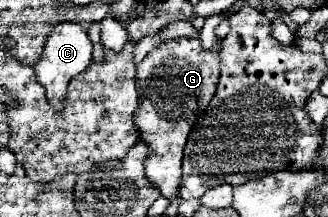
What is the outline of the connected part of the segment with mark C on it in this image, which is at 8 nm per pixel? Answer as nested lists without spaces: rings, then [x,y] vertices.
[[[74,22],[56,24],[54,30],[52,30],[52,34],[48,36],[48,42],[44,46],[42,58],[34,66],[36,80],[46,90],[48,104],[52,104],[52,108],[56,112],[62,110],[62,104],[64,104],[64,98],[66,98],[66,88],[68,88],[70,80],[74,76],[82,74],[88,68],[90,60],[92,60],[92,42],[90,42],[88,34],[82,30],[82,26],[74,24]]]

